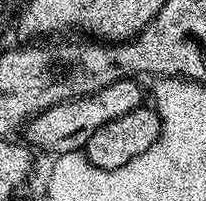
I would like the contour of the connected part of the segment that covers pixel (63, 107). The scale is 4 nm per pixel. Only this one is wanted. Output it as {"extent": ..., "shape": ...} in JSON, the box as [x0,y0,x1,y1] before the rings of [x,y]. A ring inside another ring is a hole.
{"extent":[24,77,142,155],"shape":[[[124,77],[115,83],[107,83],[103,91],[95,91],[90,97],[76,97],[55,107],[47,107],[43,112],[34,115],[30,121],[25,122],[24,140],[34,150],[42,149],[43,152],[49,153],[48,155],[84,150],[87,139],[91,139],[95,131],[103,127],[103,123],[111,123],[111,119],[119,119],[119,115],[127,115],[142,108],[141,85],[137,81],[140,80]]]}

